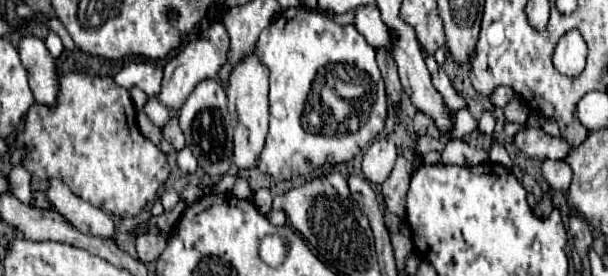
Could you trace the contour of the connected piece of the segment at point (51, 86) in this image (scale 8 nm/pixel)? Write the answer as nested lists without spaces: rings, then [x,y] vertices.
[[[21,36],[17,50],[23,66],[27,68],[29,86],[33,90],[35,102],[55,104],[55,92],[57,92],[55,60],[47,52],[43,40],[37,36]]]

